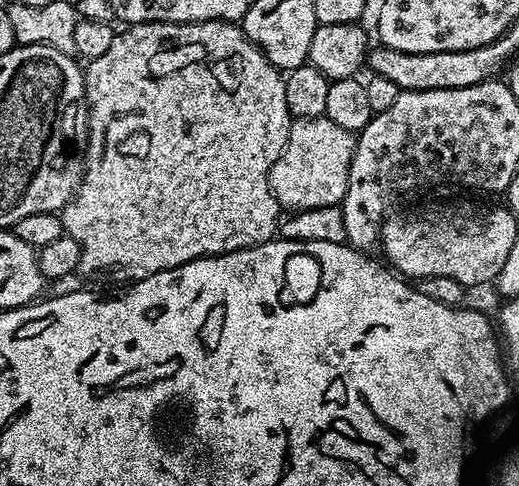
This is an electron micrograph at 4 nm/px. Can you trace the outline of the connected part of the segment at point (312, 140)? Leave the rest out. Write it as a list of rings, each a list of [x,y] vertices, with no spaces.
[[[326,115],[294,120],[285,150],[269,172],[269,188],[277,197],[278,206],[289,209],[285,211],[300,211],[340,205],[349,186],[354,150],[354,134]]]

